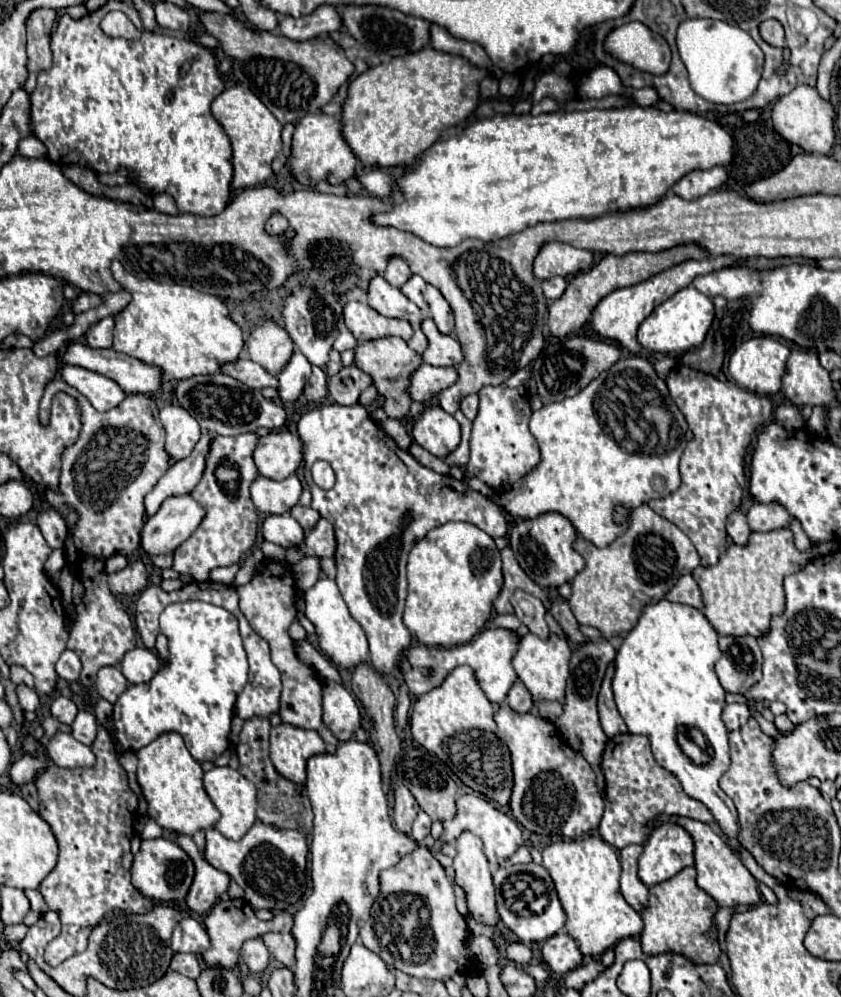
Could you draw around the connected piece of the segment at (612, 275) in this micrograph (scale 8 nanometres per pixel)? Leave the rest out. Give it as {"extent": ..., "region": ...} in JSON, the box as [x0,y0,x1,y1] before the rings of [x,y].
{"extent":[546,244,708,338],"region":[[[686,244],[686,246],[674,246],[670,250],[662,250],[662,252],[626,252],[622,256],[614,256],[614,254],[606,254],[596,266],[592,266],[588,272],[582,272],[582,274],[576,274],[568,280],[568,288],[566,292],[552,302],[552,306],[548,308],[548,318],[546,318],[546,326],[550,328],[552,336],[558,336],[558,338],[564,338],[576,330],[580,330],[592,316],[592,310],[596,308],[596,304],[608,296],[610,292],[618,290],[618,288],[626,288],[626,286],[632,286],[632,284],[638,284],[654,274],[660,274],[684,260],[700,260],[700,258],[706,258],[708,252],[702,250],[700,246],[696,244]]]}

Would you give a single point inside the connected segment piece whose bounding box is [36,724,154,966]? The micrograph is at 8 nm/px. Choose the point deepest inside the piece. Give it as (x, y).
(90, 812)

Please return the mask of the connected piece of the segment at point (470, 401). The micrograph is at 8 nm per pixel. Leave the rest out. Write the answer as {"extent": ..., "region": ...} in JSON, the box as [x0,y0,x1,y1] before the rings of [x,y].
{"extent":[460,394,478,422],"region":[[[472,394],[472,396],[466,396],[462,402],[460,402],[460,410],[464,412],[464,416],[474,422],[476,418],[476,412],[478,412],[478,396]]]}

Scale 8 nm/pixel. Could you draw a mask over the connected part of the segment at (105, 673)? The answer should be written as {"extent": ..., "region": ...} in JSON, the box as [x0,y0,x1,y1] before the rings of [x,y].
{"extent":[96,666,128,704],"region":[[[104,666],[104,668],[98,670],[96,692],[104,700],[108,700],[110,704],[114,704],[118,700],[118,696],[126,690],[126,686],[128,686],[128,680],[120,672],[120,668],[116,668],[116,666]]]}

